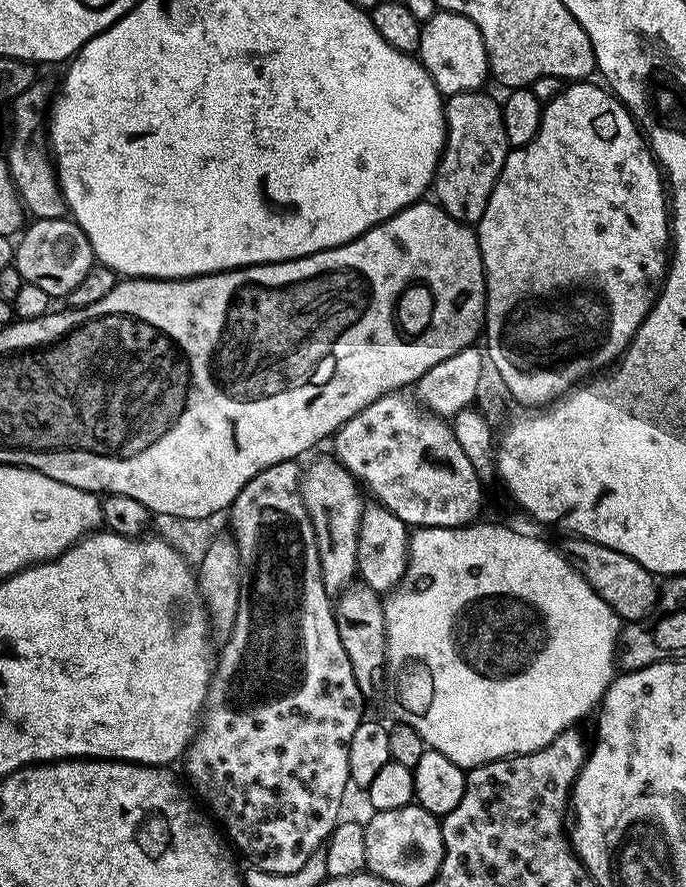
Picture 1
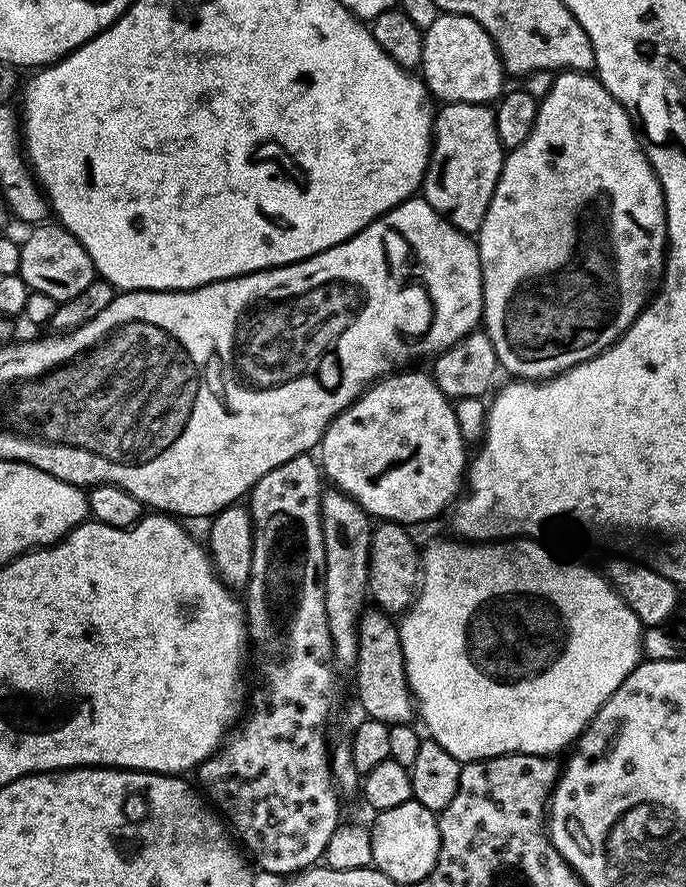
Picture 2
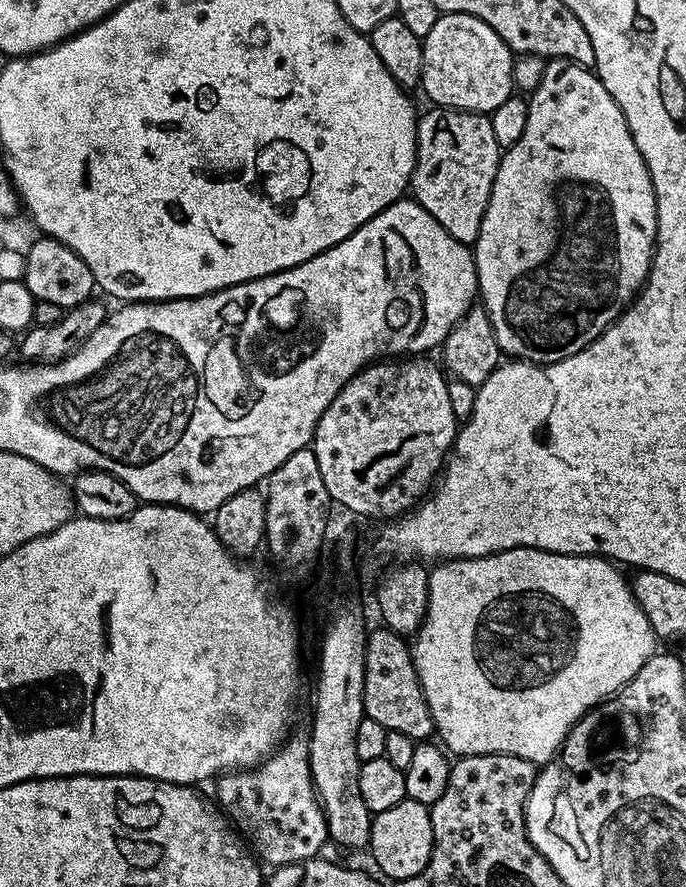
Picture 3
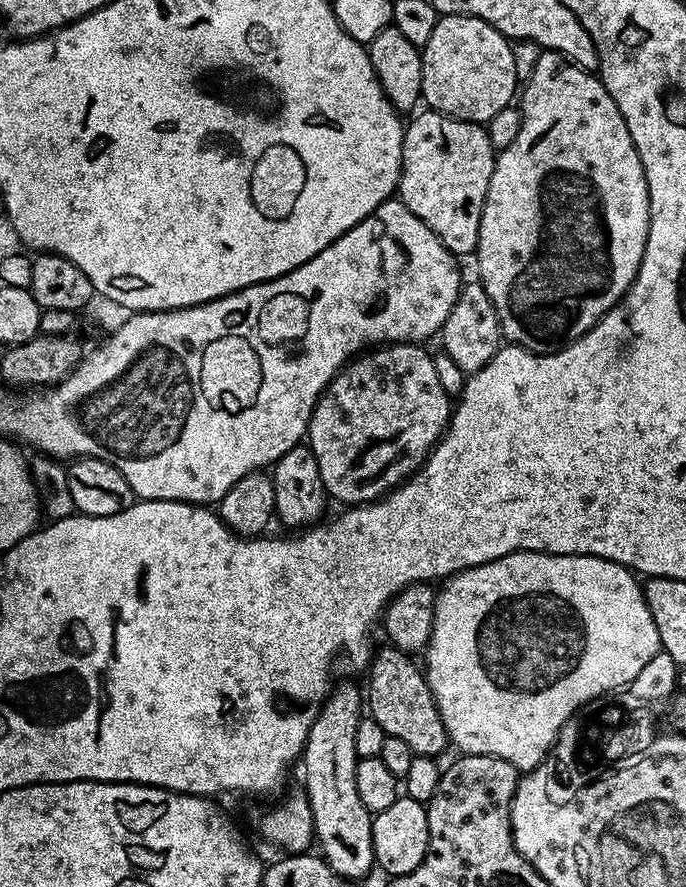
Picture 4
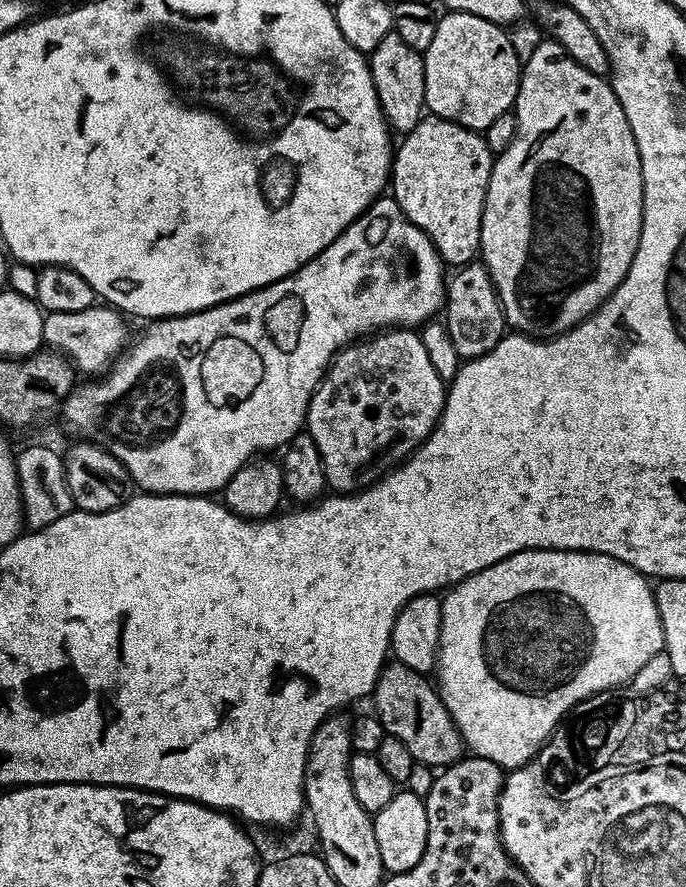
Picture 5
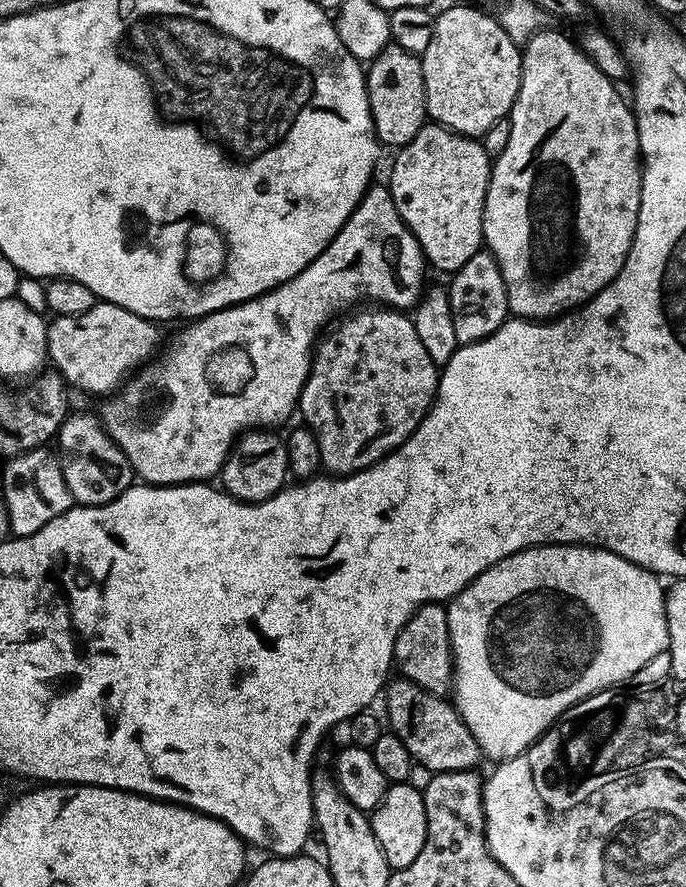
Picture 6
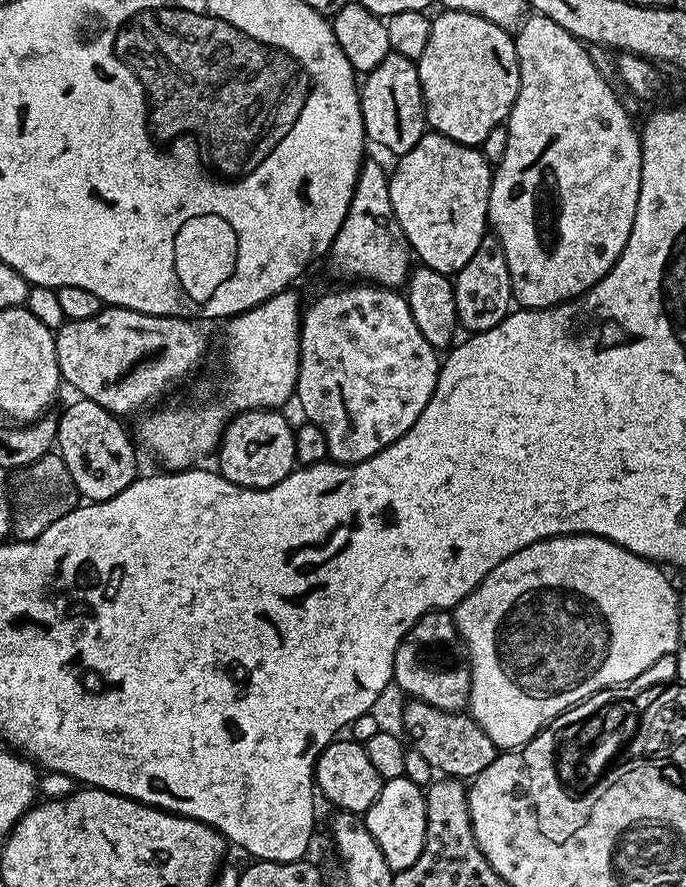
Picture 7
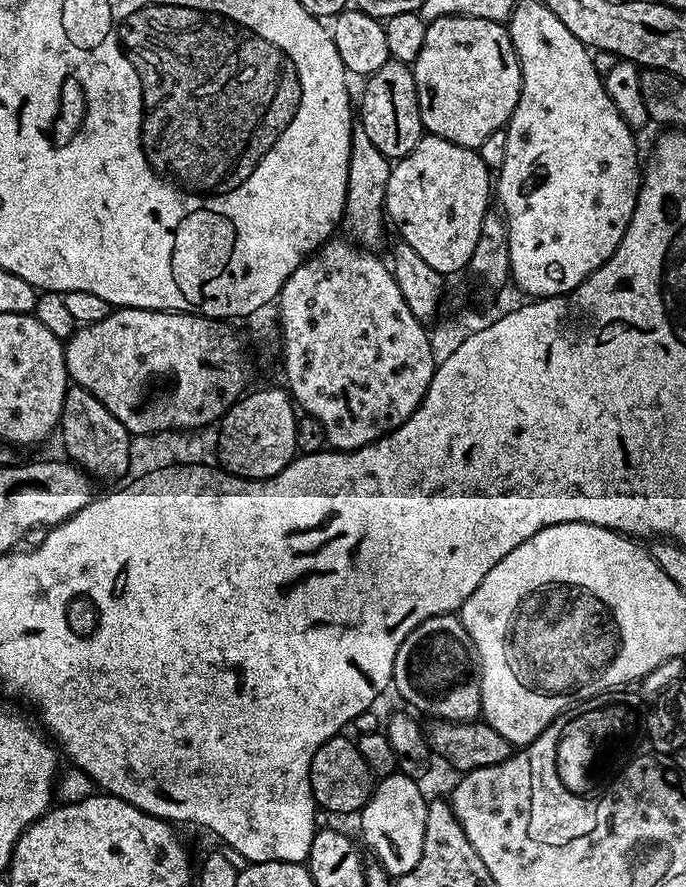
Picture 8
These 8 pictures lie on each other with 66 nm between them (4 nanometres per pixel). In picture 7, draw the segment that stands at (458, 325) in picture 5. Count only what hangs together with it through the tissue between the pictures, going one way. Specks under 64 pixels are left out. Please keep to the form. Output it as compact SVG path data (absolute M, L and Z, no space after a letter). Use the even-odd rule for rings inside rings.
M494 234L484 235L482 242L478 242L478 250L474 250L470 257L470 262L466 262L466 266L455 273L454 302L459 327L469 328L467 331L472 334L490 330L508 317L514 304L510 270L506 266L502 242Z

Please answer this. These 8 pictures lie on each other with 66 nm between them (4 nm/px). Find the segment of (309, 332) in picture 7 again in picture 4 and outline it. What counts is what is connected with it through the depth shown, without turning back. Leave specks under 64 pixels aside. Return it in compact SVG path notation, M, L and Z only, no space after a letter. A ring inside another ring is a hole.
M416 342L373 347L371 350L349 360L328 383L328 387L324 389L320 399L316 401L312 417L308 423L306 443L308 447L314 450L314 458L318 458L318 470L322 474L324 491L331 499L333 496L334 499L341 500L344 506L355 506L357 504L370 504L373 500L379 500L380 497L388 495L393 488L403 484L423 464L428 453L435 448L441 436L444 435L444 429L448 427L450 415L450 398L446 394L446 390L442 390L442 382L438 382L438 370L434 370L434 362L432 361L433 353L427 352L424 348L427 347Z

